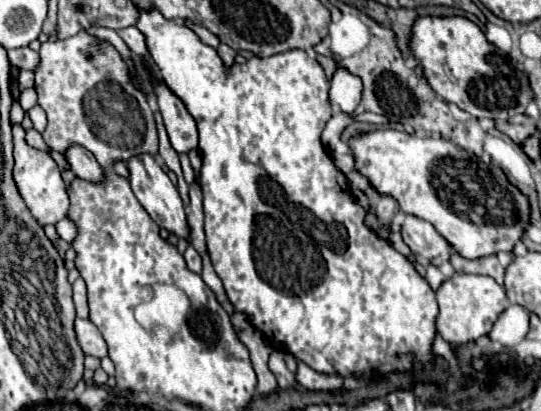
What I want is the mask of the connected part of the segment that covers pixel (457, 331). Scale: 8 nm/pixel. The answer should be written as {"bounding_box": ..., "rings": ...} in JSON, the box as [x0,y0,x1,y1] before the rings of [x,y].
{"bounding_box":[435,272,507,344],"rings":[[[455,272],[451,278],[447,278],[439,286],[435,296],[439,304],[437,332],[449,344],[465,344],[481,336],[487,336],[497,316],[505,310],[505,302],[507,302],[505,290],[493,278],[479,274],[465,274],[465,272]]]}

